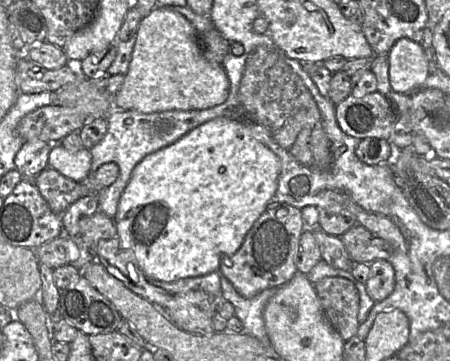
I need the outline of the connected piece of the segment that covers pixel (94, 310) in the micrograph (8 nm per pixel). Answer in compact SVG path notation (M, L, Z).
M80 276L75 284L70 284L67 288L60 290L59 305L62 317L88 336L118 331L123 320L113 303L91 286L83 276Z

